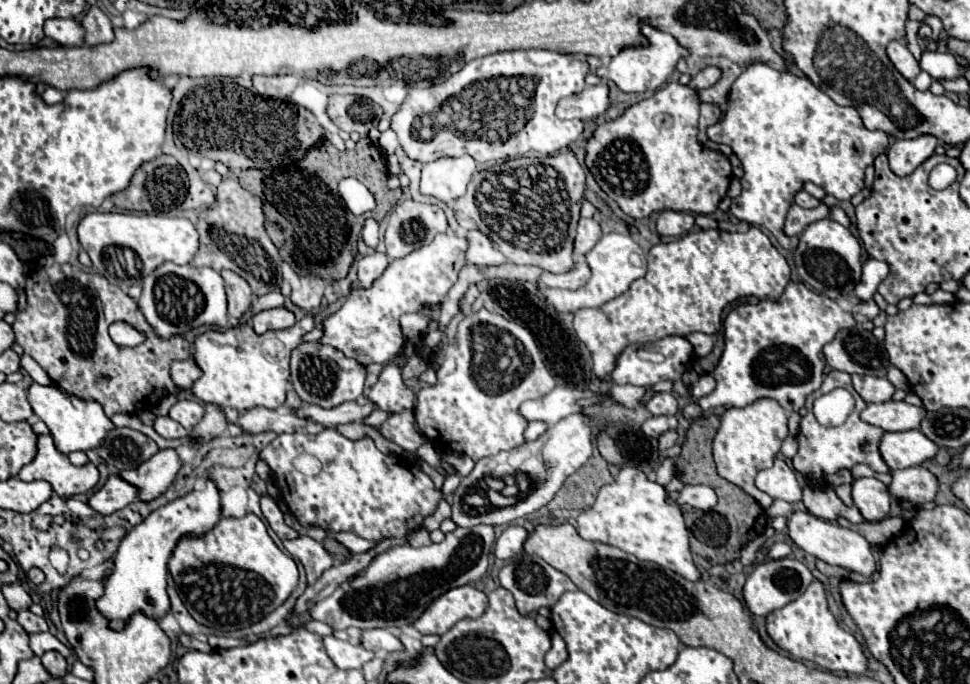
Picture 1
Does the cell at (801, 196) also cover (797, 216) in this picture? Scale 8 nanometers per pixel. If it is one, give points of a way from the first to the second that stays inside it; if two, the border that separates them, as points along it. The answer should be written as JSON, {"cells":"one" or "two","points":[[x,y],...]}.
{"cells":"two","points":[[793,202],[796,203],[796,205],[799,205],[800,207],[805,207],[806,209],[816,208],[821,203]]}

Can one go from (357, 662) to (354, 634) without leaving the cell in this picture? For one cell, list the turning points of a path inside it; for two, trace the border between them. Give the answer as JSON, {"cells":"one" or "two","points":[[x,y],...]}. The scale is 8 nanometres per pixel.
{"cells":"two","points":[[334,636],[338,639],[349,641],[350,643],[352,643],[352,645],[361,644]]}

